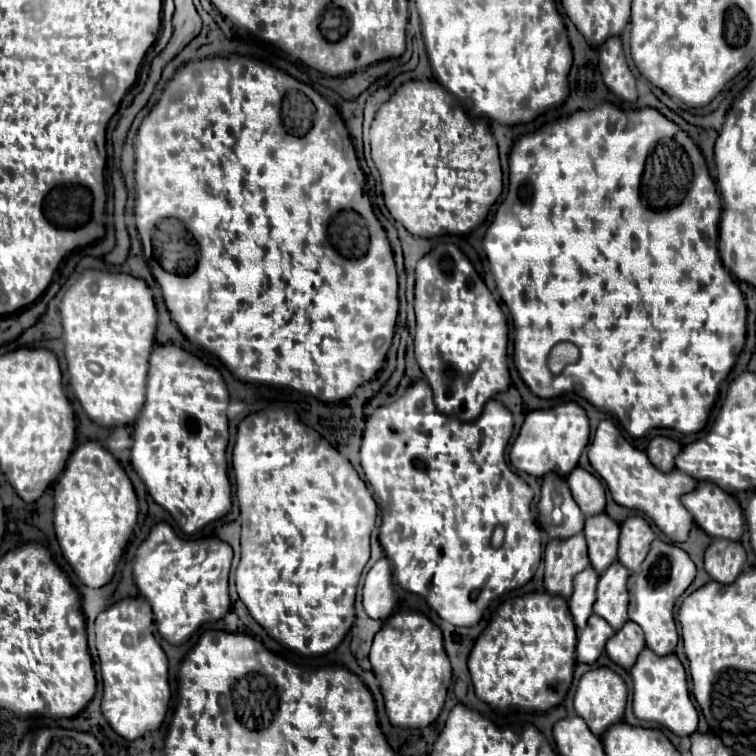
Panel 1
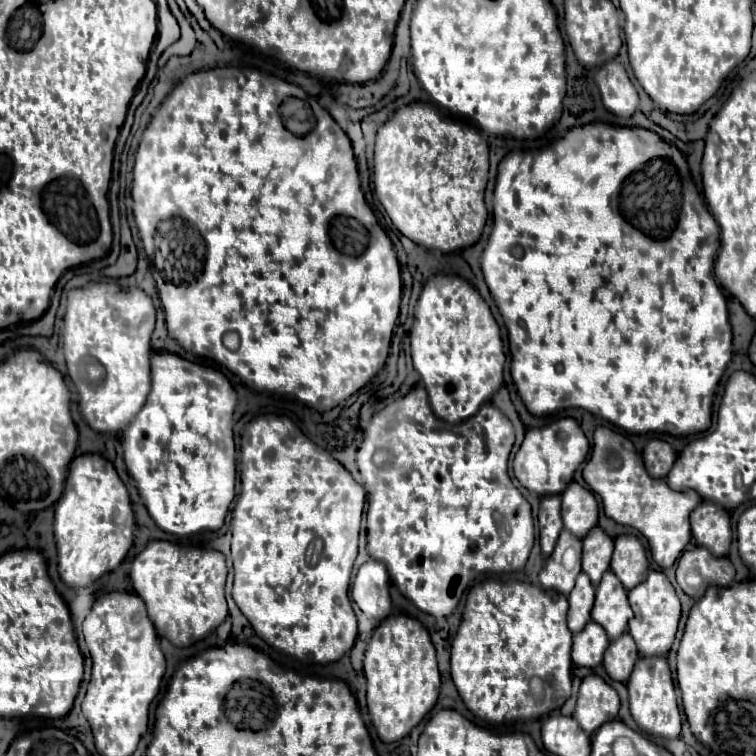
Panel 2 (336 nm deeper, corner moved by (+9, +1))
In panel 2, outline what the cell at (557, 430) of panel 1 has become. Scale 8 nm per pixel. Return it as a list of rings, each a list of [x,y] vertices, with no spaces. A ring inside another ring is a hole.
[[[572,417],[558,419],[546,427],[534,427],[526,431],[526,437],[512,461],[514,477],[520,481],[522,487],[534,491],[538,495],[560,495],[566,485],[572,481],[574,471],[588,455],[588,439],[582,433],[580,425]]]

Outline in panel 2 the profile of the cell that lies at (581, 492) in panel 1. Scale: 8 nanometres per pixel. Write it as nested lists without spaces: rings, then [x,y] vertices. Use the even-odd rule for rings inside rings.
[[[572,481],[562,493],[564,527],[576,537],[584,537],[598,523],[598,501],[592,491]]]

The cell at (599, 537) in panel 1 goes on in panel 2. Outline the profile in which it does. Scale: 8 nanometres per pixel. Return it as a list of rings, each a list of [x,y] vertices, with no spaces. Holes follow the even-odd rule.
[[[600,527],[590,529],[588,535],[582,539],[584,553],[582,553],[582,571],[592,579],[592,585],[596,587],[600,583],[600,577],[610,567],[610,557],[614,551],[614,541],[608,537]]]

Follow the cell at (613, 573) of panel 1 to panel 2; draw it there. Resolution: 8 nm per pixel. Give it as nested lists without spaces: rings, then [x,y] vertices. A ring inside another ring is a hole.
[[[606,571],[600,585],[596,587],[596,601],[592,607],[592,621],[600,623],[608,633],[608,639],[614,641],[628,629],[628,619],[632,609],[626,599],[626,589],[620,585],[618,577],[612,571]]]

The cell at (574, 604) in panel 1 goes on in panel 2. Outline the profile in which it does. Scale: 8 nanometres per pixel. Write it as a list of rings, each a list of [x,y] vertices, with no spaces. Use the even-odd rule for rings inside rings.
[[[580,573],[574,589],[568,595],[568,629],[578,633],[590,621],[590,609],[594,605],[594,585],[586,573]]]

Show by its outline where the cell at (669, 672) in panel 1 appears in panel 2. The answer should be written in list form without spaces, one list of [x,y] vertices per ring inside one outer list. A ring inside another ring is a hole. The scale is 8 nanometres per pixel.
[[[638,657],[634,671],[628,679],[630,693],[630,713],[638,727],[650,735],[660,735],[664,739],[676,739],[680,735],[680,709],[676,699],[676,689],[670,677],[670,667],[666,657]]]

